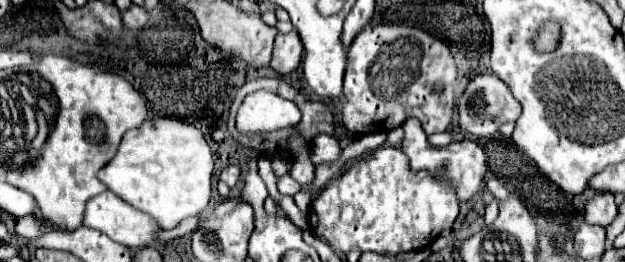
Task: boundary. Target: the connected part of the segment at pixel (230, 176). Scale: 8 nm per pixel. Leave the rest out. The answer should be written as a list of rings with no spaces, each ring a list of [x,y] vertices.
[[[229,165],[221,171],[221,177],[219,177],[223,183],[227,183],[229,187],[235,187],[235,183],[239,181],[239,167],[237,165]]]

